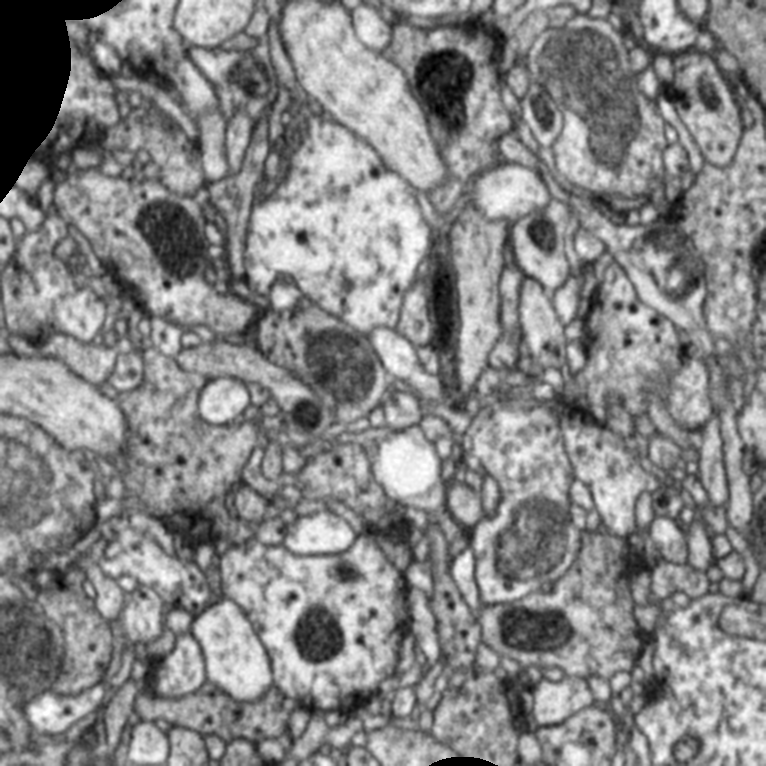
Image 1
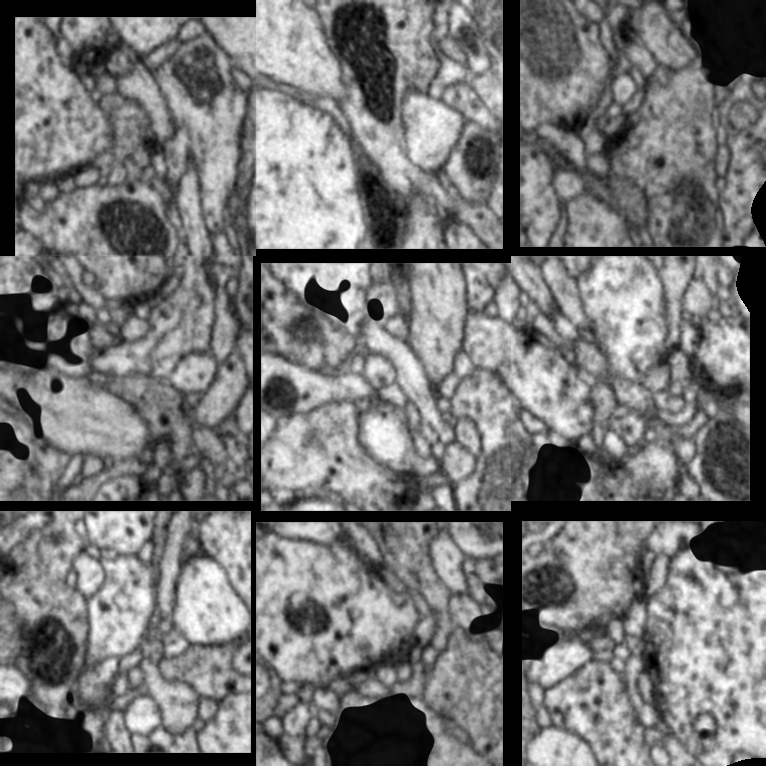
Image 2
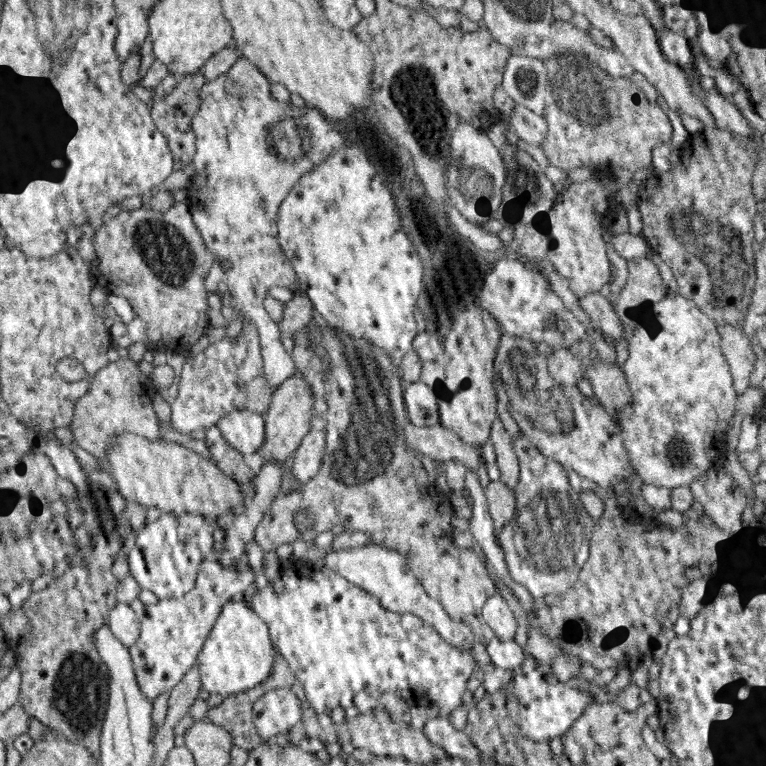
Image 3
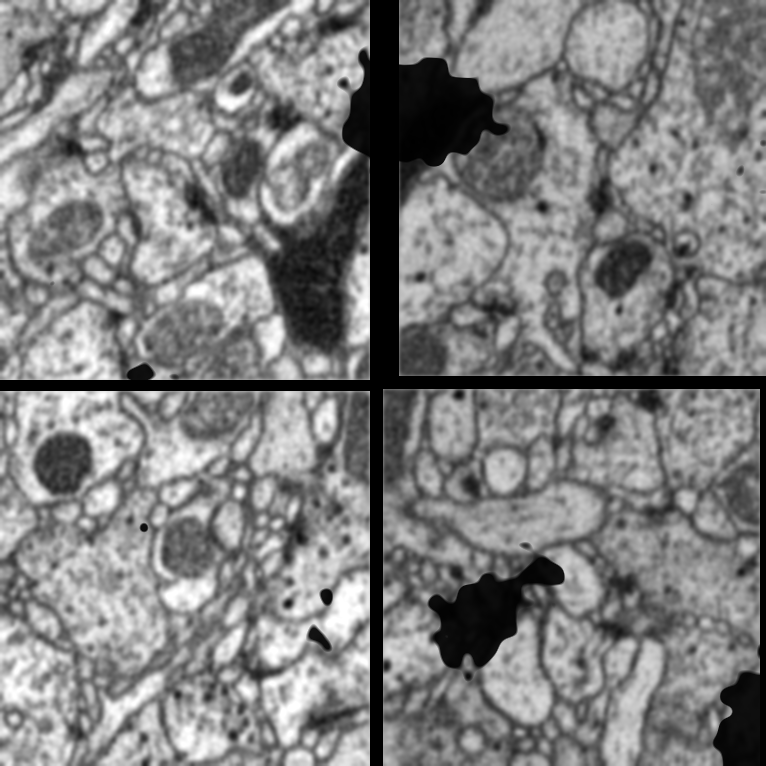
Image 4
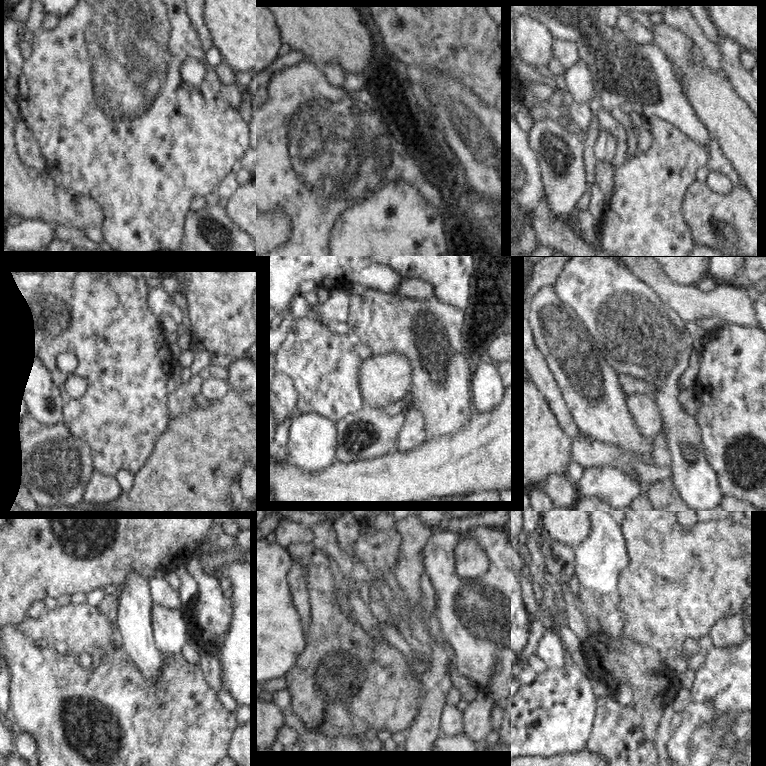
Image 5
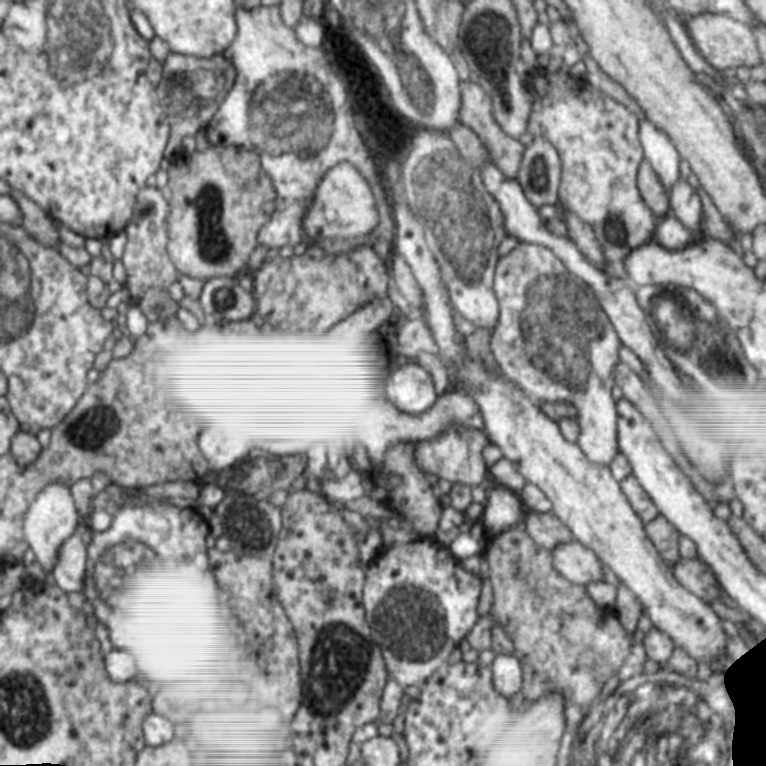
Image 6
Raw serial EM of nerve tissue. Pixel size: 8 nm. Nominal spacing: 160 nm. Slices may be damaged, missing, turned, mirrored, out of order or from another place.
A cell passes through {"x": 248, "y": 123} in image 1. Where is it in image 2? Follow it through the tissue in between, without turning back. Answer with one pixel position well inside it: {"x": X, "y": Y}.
{"x": 182, "y": 323}

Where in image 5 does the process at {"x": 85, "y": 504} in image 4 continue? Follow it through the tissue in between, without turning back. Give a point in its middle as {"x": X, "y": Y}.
{"x": 645, "y": 339}

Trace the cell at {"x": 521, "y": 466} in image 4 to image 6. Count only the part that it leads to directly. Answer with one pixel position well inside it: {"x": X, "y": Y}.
{"x": 227, "y": 439}

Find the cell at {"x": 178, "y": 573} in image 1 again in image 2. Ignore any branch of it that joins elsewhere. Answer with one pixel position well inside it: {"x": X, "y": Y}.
{"x": 120, "y": 516}

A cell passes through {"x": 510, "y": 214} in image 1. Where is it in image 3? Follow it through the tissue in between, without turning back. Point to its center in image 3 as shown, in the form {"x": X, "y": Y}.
{"x": 475, "y": 179}

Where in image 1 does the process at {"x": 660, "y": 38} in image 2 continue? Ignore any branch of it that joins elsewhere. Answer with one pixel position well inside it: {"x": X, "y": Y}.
{"x": 703, "y": 97}

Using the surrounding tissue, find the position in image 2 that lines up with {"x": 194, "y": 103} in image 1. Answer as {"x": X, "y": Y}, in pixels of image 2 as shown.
{"x": 145, "y": 102}

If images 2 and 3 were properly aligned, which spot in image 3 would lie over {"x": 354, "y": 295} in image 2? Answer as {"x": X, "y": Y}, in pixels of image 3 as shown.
{"x": 392, "y": 333}

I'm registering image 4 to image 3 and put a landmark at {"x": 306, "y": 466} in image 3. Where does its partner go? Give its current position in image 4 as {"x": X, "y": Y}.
{"x": 447, "y": 492}

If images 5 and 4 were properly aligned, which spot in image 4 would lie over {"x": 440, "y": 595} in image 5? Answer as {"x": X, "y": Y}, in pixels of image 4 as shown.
{"x": 347, "y": 631}

